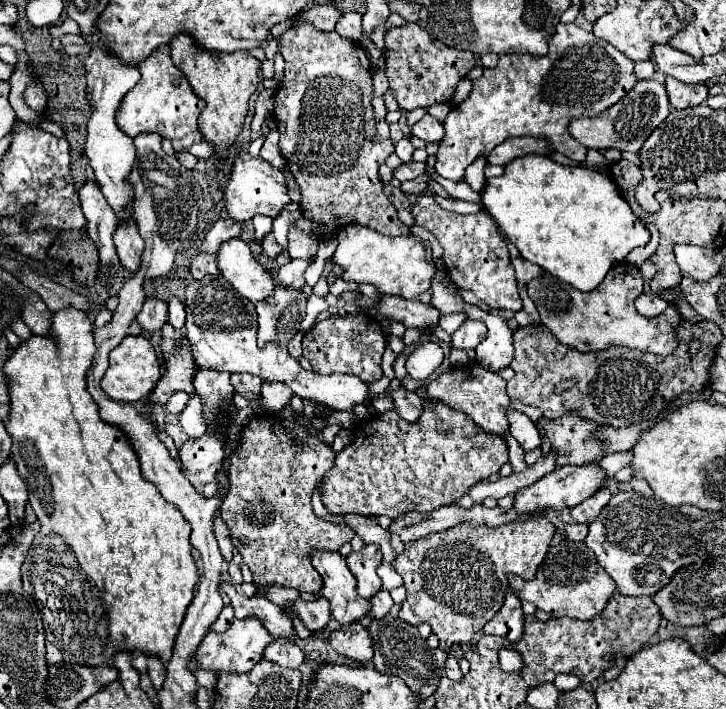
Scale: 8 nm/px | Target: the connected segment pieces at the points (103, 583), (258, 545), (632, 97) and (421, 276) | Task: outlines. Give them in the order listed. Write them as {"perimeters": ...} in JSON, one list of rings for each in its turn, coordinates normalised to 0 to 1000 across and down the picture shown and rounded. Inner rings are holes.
{"perimeters":[[[[90,433],[70,447],[70,475],[56,475],[56,472],[43,472],[40,478],[29,481],[29,487],[12,501],[12,506],[4,515],[4,529],[10,535],[10,549],[12,549],[12,566],[15,566],[15,580],[12,580],[12,597],[10,597],[10,611],[18,619],[15,630],[15,647],[23,656],[26,670],[37,681],[40,690],[40,707],[43,715],[56,738],[56,749],[51,752],[34,794],[32,794],[32,828],[45,839],[51,859],[56,862],[59,884],[65,904],[73,907],[84,921],[90,932],[103,932],[109,938],[142,938],[142,929],[150,929],[156,921],[164,915],[178,915],[178,918],[197,918],[202,924],[219,924],[225,935],[236,929],[238,907],[247,893],[252,867],[266,845],[266,828],[274,819],[274,808],[269,800],[269,791],[263,786],[263,766],[260,766],[260,740],[258,732],[249,726],[241,712],[225,707],[219,701],[219,693],[197,676],[194,670],[194,653],[191,645],[186,642],[186,633],[178,622],[178,616],[158,599],[145,597],[136,588],[136,571],[131,571],[128,560],[120,551],[120,526],[125,520],[128,504],[131,504],[131,475],[128,475],[128,456],[117,444],[117,439],[109,439],[103,433]]],[[[351,588],[335,605],[335,625],[324,633],[318,645],[318,687],[304,712],[304,732],[313,738],[318,749],[318,766],[332,780],[335,791],[348,808],[348,822],[357,836],[362,836],[371,825],[384,825],[395,831],[439,836],[445,817],[434,805],[426,788],[426,774],[466,777],[472,766],[483,763],[489,749],[478,743],[459,740],[453,735],[439,732],[428,715],[428,695],[445,670],[459,659],[461,639],[453,628],[442,625],[437,616],[426,616],[417,622],[404,622],[395,616],[393,602],[382,588]]],[[[908,111],[880,114],[875,126],[869,126],[864,137],[858,137],[858,142],[850,142],[850,148],[844,148],[833,159],[836,162],[787,171],[787,193],[811,210],[853,210],[858,216],[880,216],[886,199],[891,199],[891,193],[897,190],[897,182],[905,182],[905,176],[921,162],[921,145],[913,117]]],[[[481,317],[481,323],[470,323],[464,329],[464,354],[459,357],[459,368],[472,379],[472,396],[489,399],[511,399],[528,416],[550,416],[558,422],[572,422],[583,410],[591,408],[594,391],[599,385],[599,371],[594,365],[594,348],[569,334],[530,334],[517,329],[508,320]]]]}

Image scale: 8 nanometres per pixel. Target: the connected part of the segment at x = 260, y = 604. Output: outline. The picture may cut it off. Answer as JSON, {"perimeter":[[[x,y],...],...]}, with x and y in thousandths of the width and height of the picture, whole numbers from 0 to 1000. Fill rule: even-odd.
{"perimeter":[[[313,819],[304,822],[304,834],[315,839],[321,859],[326,862],[326,870],[354,870],[376,898],[393,898],[401,901],[404,882],[398,867],[390,865],[390,859],[379,850],[373,850],[365,842],[337,842],[324,834],[324,828]]]}

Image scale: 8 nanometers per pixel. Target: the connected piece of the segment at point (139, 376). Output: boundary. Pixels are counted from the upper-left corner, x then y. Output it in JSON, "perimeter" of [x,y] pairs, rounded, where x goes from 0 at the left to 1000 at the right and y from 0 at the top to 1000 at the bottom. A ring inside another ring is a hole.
{"perimeter":[[[175,472],[167,481],[167,487],[150,498],[150,518],[145,523],[145,532],[139,535],[139,549],[153,563],[172,566],[172,568],[189,568],[205,557],[205,551],[213,546],[219,532],[222,532],[219,506],[216,506],[216,498],[213,498],[208,481],[197,472],[189,472],[189,475]]]}

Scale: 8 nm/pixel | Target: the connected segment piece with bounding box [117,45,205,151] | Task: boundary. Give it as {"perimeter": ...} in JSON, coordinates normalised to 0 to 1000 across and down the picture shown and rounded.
{"perimeter":[[[222,63],[222,69],[211,72],[200,86],[191,89],[191,97],[194,114],[169,137],[164,148],[164,179],[180,193],[213,185],[222,193],[236,196],[241,213],[258,213],[263,205],[277,202],[280,190],[274,185],[271,168],[282,151],[282,142],[266,131],[258,109],[252,109],[252,103],[241,97],[233,63]]]}

